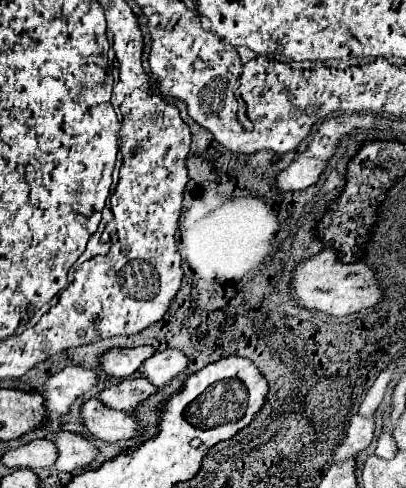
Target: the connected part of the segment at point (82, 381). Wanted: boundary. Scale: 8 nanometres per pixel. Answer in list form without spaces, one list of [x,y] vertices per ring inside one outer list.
[[[64,367],[58,373],[50,375],[44,381],[44,407],[52,413],[66,413],[72,401],[88,391],[98,381],[98,371],[80,369],[80,367]]]

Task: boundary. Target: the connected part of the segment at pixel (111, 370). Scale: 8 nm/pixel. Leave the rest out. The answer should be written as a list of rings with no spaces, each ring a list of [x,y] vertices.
[[[134,347],[134,349],[108,349],[100,355],[100,371],[110,377],[128,377],[132,375],[144,359],[154,353],[152,347]]]

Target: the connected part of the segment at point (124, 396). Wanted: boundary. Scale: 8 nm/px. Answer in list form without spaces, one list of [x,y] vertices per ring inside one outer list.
[[[138,377],[138,379],[124,379],[118,385],[102,389],[96,395],[96,399],[102,401],[104,405],[108,405],[110,409],[126,411],[126,409],[136,407],[140,401],[144,401],[154,391],[156,391],[156,387],[152,383],[148,383],[144,377]]]

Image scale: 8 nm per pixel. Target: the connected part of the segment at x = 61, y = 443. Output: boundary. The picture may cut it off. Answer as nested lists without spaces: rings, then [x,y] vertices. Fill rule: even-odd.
[[[70,431],[54,433],[50,441],[56,447],[56,463],[54,463],[56,471],[74,471],[86,467],[96,455],[94,445],[86,437]]]

